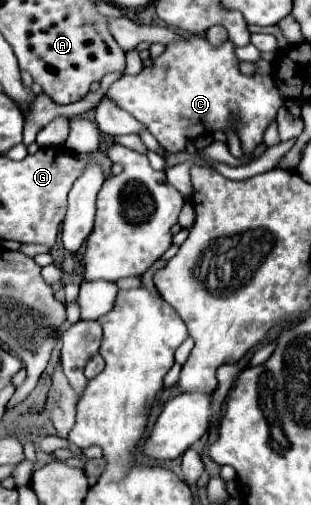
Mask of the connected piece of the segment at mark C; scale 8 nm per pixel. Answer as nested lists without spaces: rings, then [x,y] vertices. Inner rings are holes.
[[[183,35],[179,41],[167,45],[165,53],[153,59],[153,67],[145,67],[137,75],[119,77],[105,95],[111,95],[119,107],[129,111],[139,123],[143,123],[153,137],[165,147],[169,153],[185,151],[187,143],[205,133],[217,131],[233,131],[241,139],[241,149],[251,153],[257,145],[263,143],[265,129],[275,121],[279,107],[283,105],[283,97],[279,95],[277,83],[271,75],[243,75],[239,71],[239,59],[235,57],[235,45],[227,39],[219,47],[211,45],[205,35]]]

